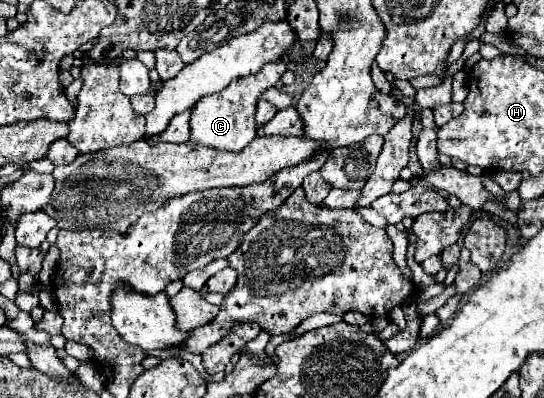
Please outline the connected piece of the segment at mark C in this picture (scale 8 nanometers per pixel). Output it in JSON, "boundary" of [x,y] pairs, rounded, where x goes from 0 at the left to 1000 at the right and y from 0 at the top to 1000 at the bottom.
{"boundary":[[[520,153],[494,158],[472,188],[436,198],[425,214],[417,214],[410,229],[366,249],[351,284],[351,349],[347,354],[362,359],[362,364],[403,374],[403,379],[428,379],[428,384],[443,379],[472,339],[469,264],[476,254],[476,239],[487,224],[502,219],[524,178],[528,178],[528,163]]]}

